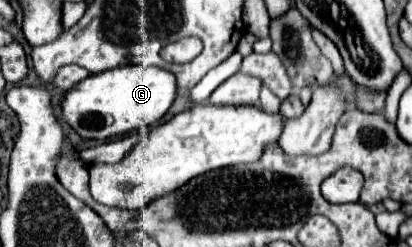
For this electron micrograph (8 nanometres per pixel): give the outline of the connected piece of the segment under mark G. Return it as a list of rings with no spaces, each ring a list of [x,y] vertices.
[[[122,66],[102,74],[92,74],[92,78],[82,80],[68,90],[62,100],[62,114],[82,138],[108,140],[160,122],[172,108],[176,94],[176,76],[168,70],[156,66]]]

